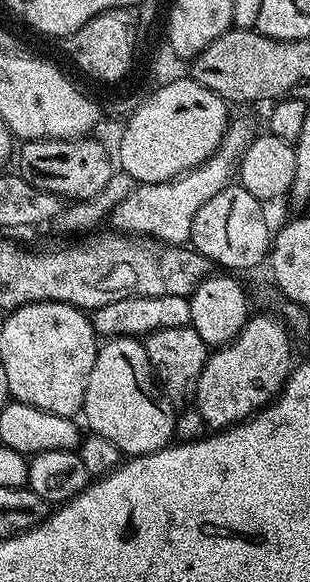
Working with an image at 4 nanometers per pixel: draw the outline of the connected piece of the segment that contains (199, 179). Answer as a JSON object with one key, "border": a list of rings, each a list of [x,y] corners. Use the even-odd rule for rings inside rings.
{"border":[[[239,118],[228,125],[227,131],[219,151],[209,160],[205,160],[195,170],[190,170],[179,178],[172,178],[170,182],[144,182],[136,185],[129,192],[121,204],[111,213],[110,225],[116,231],[142,236],[144,238],[156,238],[159,242],[166,242],[169,246],[182,246],[190,243],[193,216],[201,212],[201,204],[213,200],[217,192],[221,192],[227,186],[232,185],[236,177],[239,161],[251,142],[253,131],[245,119]]]}

